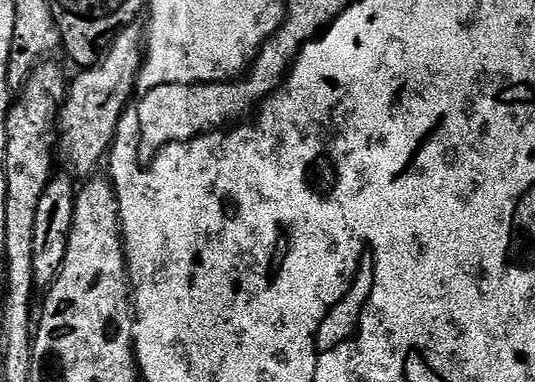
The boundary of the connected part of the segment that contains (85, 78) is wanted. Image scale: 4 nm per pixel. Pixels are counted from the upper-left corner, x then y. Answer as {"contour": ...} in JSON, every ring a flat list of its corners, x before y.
{"contour":[[132,24,114,35,111,47,94,66,80,69,79,75,70,79,67,97,59,108,57,146,60,151,63,149,63,158,72,175,94,175,99,161,108,157,115,133,119,131,119,121,132,101,144,61,145,30,142,25]]}

